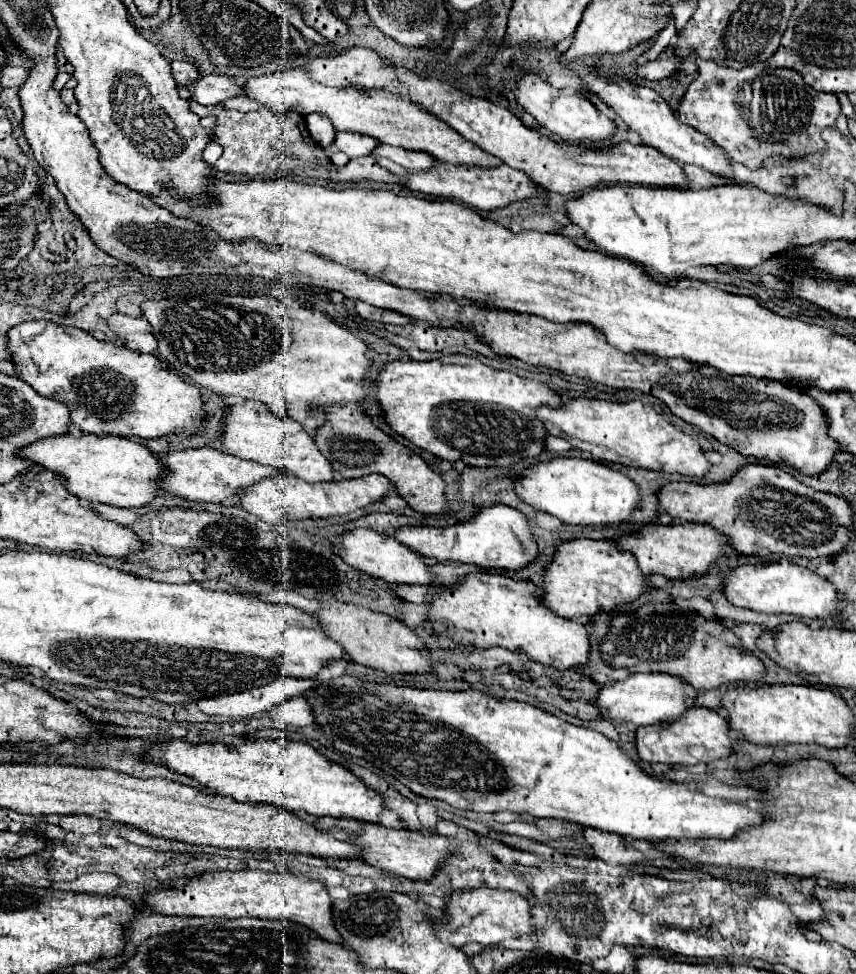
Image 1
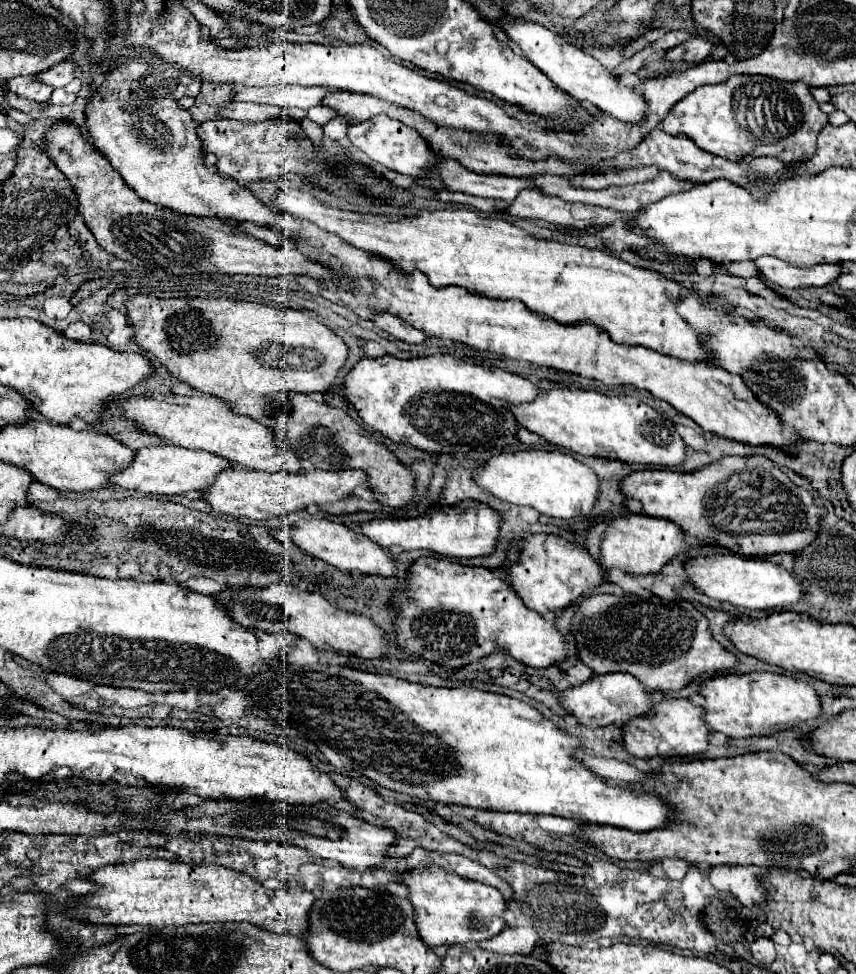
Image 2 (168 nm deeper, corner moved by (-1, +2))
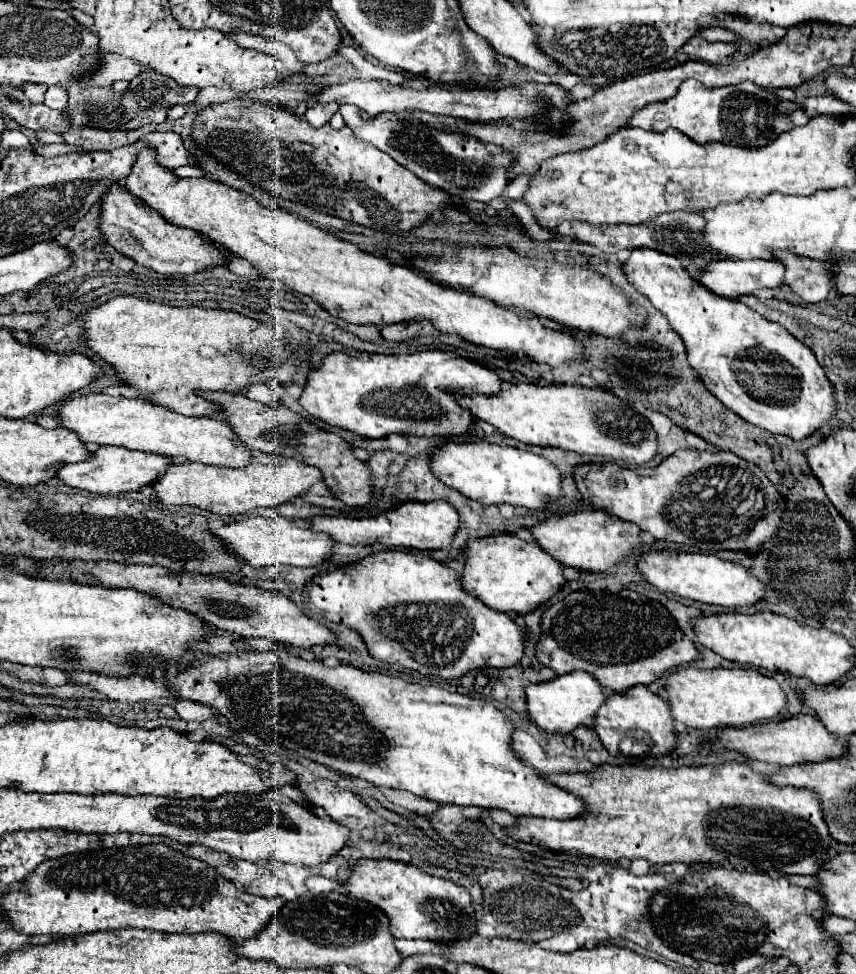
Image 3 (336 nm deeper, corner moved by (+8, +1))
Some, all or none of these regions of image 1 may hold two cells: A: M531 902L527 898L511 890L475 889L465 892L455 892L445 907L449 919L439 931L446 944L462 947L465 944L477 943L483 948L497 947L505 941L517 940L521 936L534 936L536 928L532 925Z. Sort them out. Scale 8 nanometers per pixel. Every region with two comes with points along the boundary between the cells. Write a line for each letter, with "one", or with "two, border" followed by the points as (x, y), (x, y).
A: one

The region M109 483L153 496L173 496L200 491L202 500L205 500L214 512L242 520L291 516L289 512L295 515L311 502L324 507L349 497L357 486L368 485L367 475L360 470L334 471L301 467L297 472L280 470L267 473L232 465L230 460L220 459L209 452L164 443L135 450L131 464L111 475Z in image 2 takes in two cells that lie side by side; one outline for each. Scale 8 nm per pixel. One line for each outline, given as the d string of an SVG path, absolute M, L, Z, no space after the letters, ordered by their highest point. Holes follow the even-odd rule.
M148 445L135 450L131 464L110 476L112 486L138 490L153 496L173 496L187 492L197 492L207 488L219 472L226 470L232 464L230 460L220 459L209 452L187 449L175 445Z
M231 465L217 474L215 480L201 490L201 498L211 506L214 512L226 514L227 517L252 520L272 519L297 514L308 504L315 503L322 507L349 497L357 486L368 485L367 475L355 469L318 470L301 467L297 472L267 473Z

